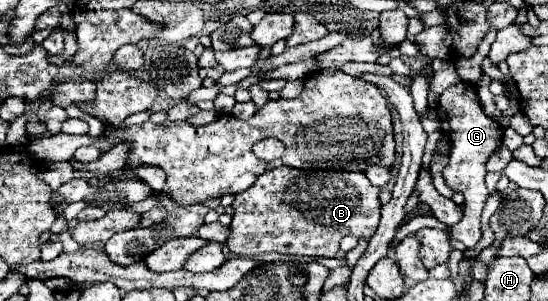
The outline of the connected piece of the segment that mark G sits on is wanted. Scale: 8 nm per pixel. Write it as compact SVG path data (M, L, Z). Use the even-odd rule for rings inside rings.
M462 79L440 95L438 111L440 111L438 113L440 115L440 129L452 143L450 161L446 165L444 179L446 179L448 187L464 193L464 215L462 215L460 223L454 225L452 239L464 243L466 249L474 249L482 237L480 213L482 213L484 203L490 195L490 191L486 189L486 183L484 183L484 177L486 177L484 163L502 145L502 127L494 119L490 119L488 115L482 113L474 85L464 83Z

